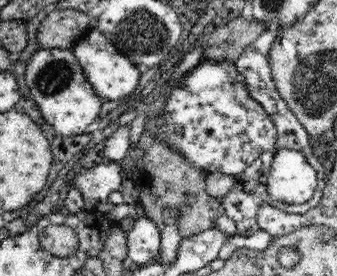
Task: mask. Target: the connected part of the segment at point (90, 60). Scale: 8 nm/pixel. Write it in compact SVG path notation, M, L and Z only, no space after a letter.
M97 28L81 36L73 44L71 50L81 68L84 69L84 76L92 85L94 91L98 93L103 103L118 100L118 98L126 98L132 90L136 90L138 80L142 76L139 67L130 61L128 57L124 57L124 54L120 54L119 50L114 49L112 42L108 41L108 38L100 33Z

